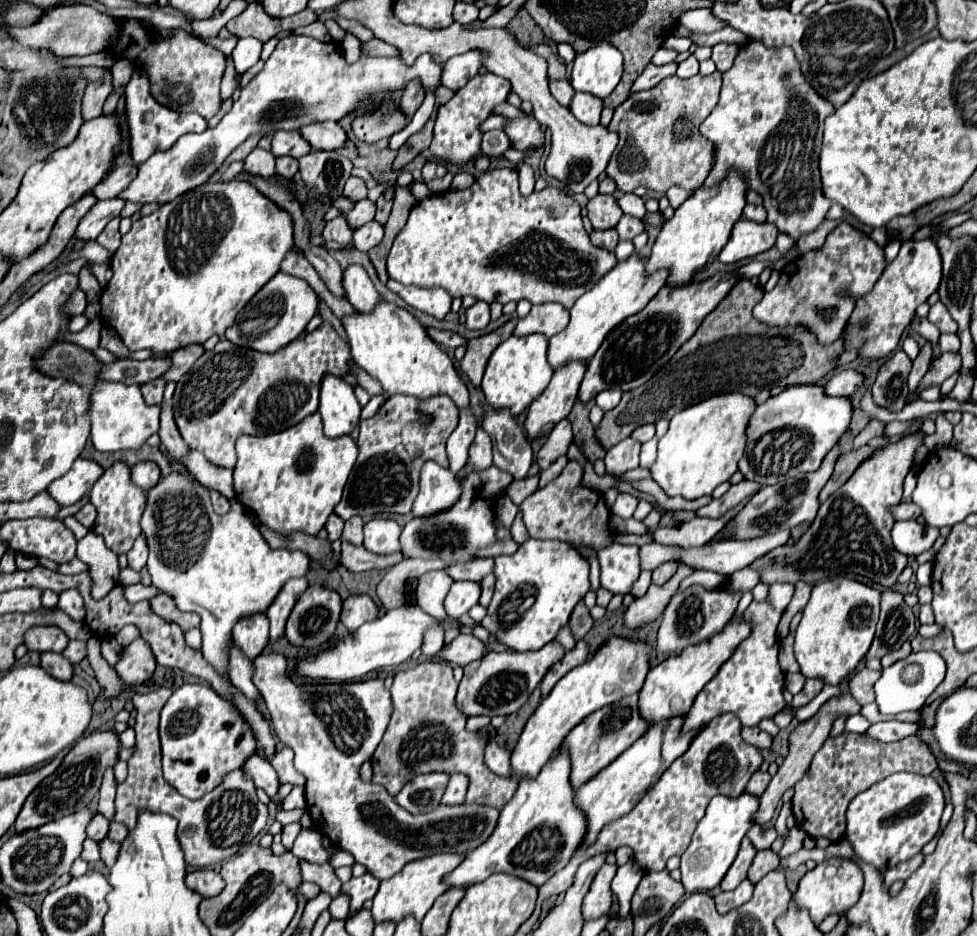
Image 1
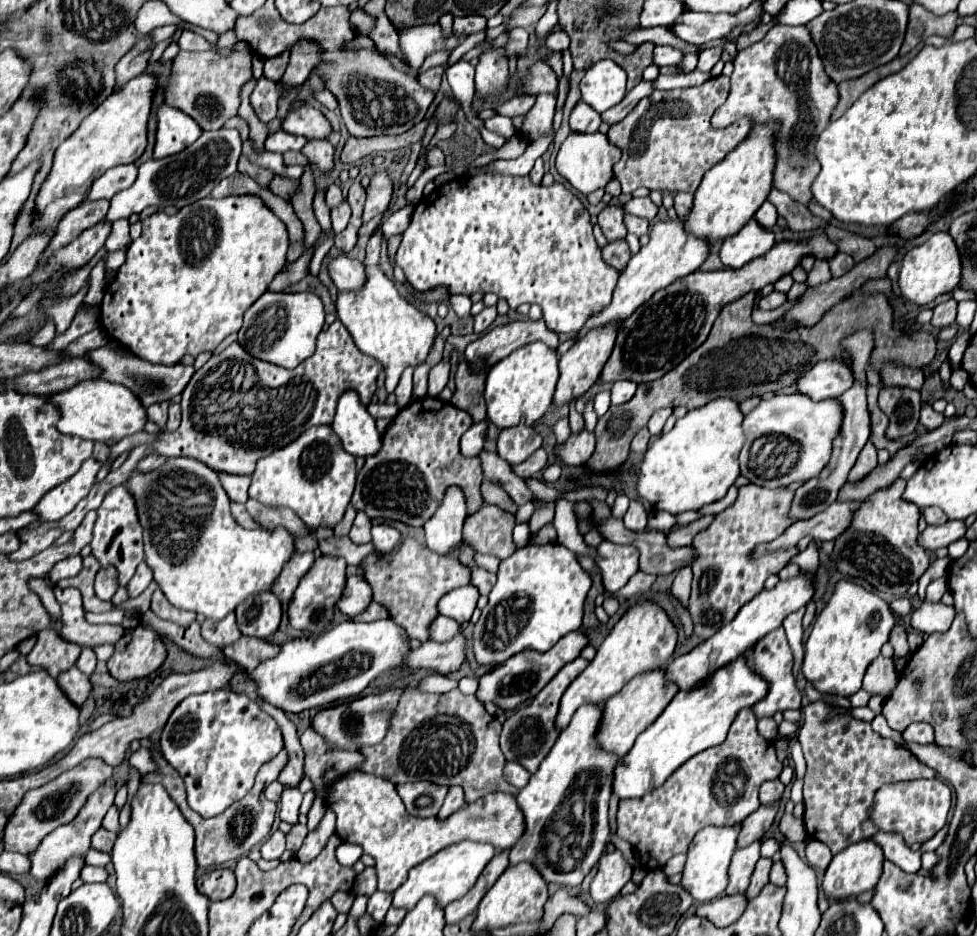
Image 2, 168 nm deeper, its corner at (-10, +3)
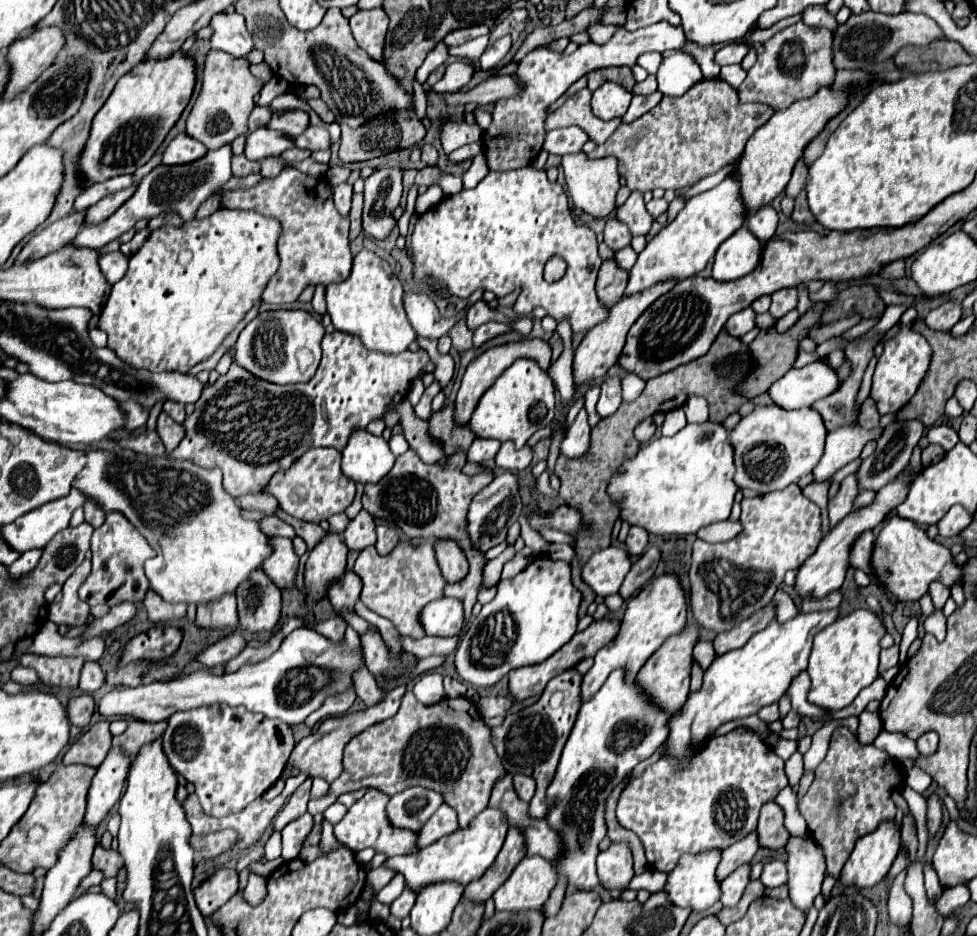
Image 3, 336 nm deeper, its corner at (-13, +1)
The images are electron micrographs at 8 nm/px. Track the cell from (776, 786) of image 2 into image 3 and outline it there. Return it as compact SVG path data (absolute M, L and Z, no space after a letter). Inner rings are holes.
M776 801L764 803L758 821L758 837L760 845L768 849L778 849L788 843L790 833L784 827L784 811Z

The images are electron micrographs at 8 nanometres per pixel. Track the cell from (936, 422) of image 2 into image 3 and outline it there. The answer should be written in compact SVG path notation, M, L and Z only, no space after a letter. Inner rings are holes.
M934 425L934 427L928 429L926 437L928 437L930 443L938 443L938 445L942 445L944 451L952 449L952 445L958 443L958 433L956 433L950 425Z

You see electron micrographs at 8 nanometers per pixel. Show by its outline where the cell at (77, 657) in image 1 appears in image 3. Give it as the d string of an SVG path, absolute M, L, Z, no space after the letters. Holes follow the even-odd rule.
M88 661L82 667L82 675L80 675L80 689L84 693L94 693L96 689L100 689L104 683L104 671L100 667L100 663L96 661Z

